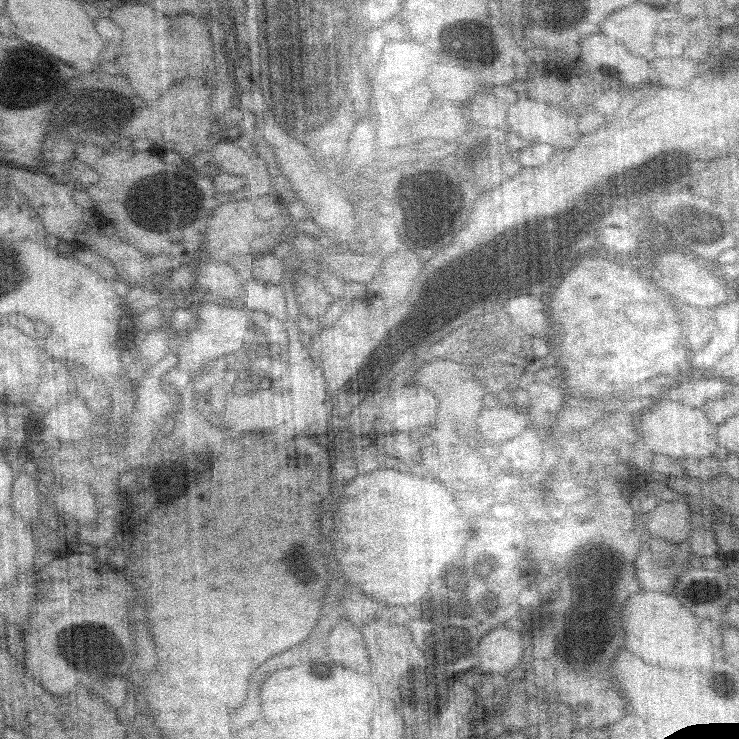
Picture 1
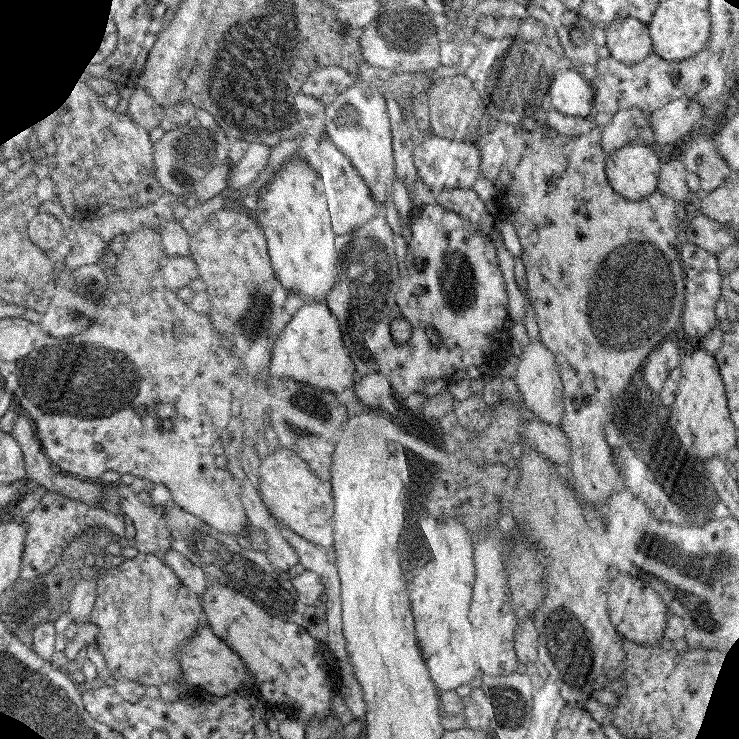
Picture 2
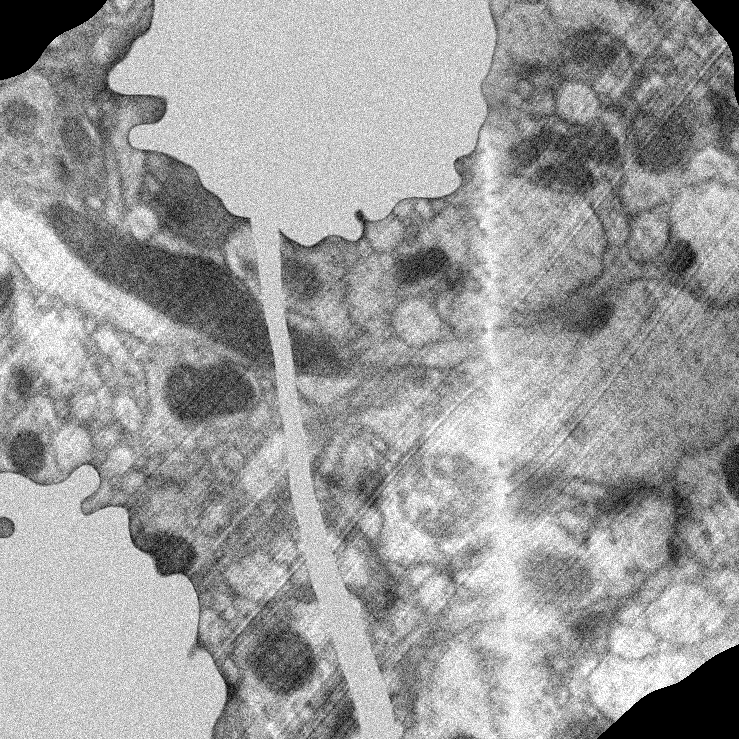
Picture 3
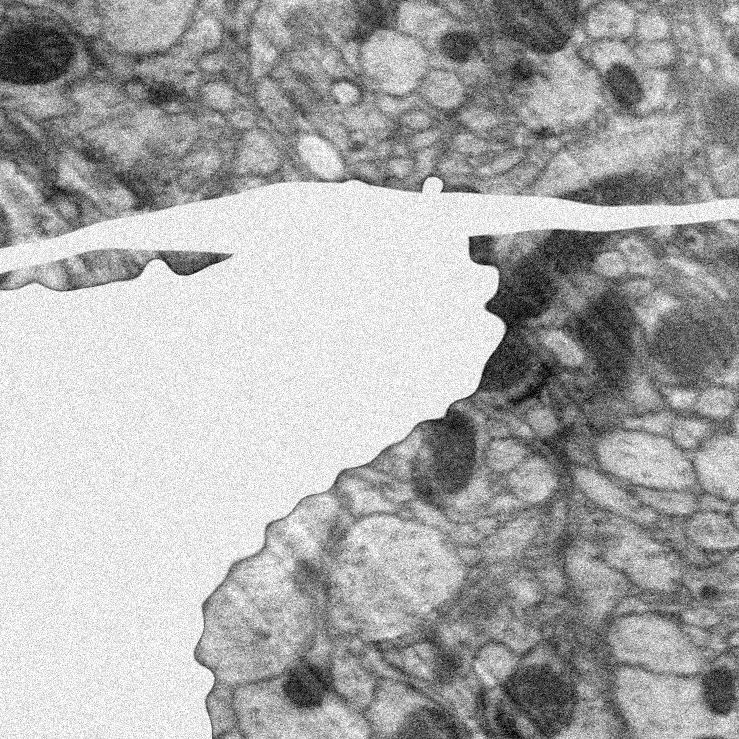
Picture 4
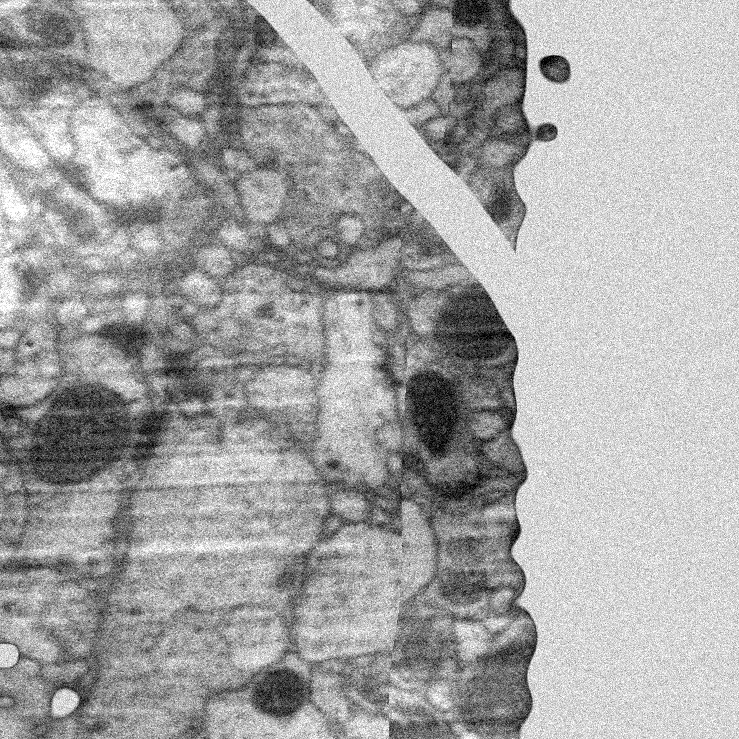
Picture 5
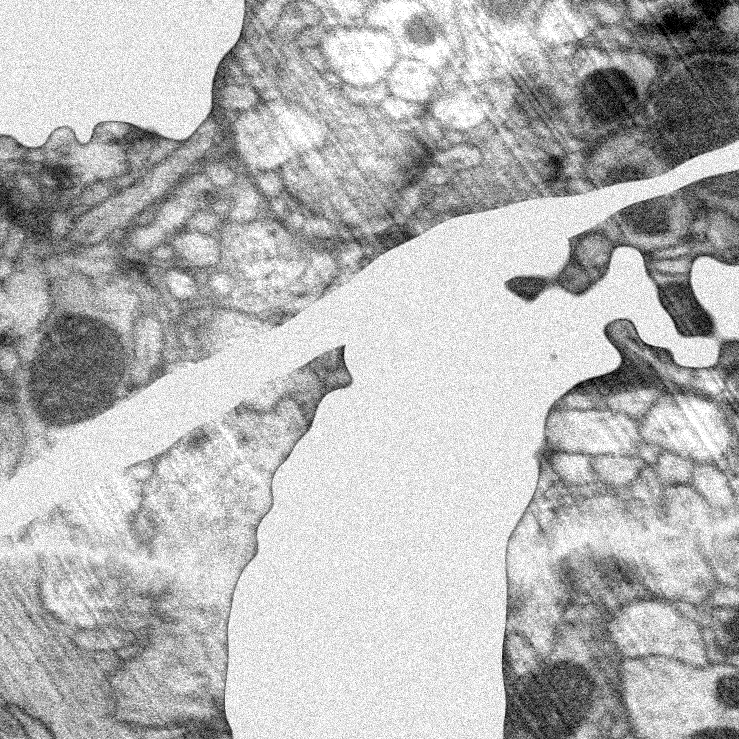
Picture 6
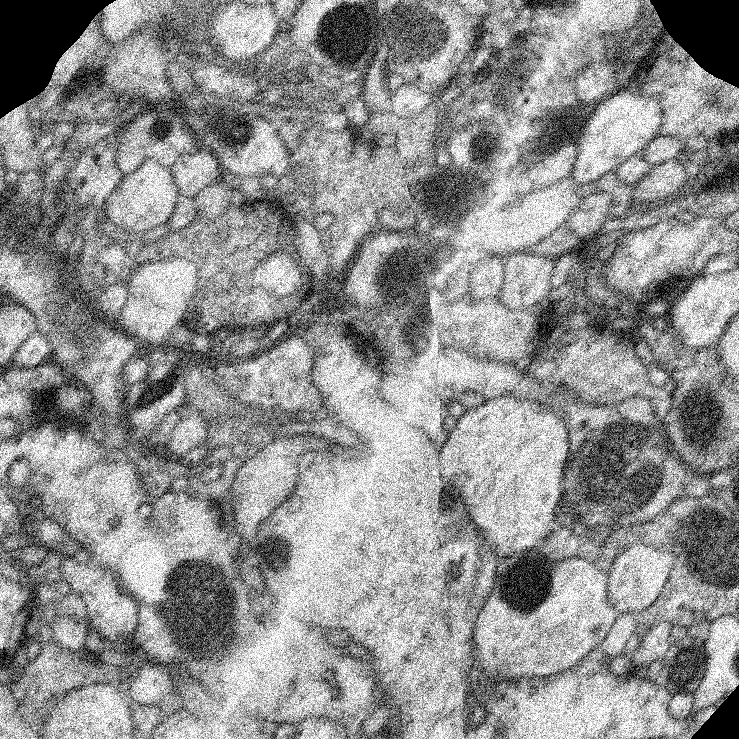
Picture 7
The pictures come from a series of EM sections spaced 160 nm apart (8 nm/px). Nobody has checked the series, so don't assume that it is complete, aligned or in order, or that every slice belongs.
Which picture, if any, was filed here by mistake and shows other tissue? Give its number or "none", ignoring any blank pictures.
2

